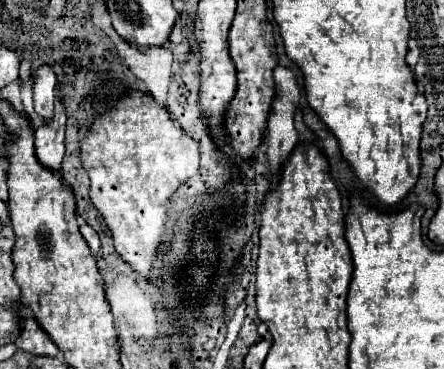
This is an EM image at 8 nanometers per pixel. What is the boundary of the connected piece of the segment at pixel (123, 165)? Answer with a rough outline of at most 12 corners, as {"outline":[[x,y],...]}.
{"outline":[[130,92],[82,140],[116,252],[150,278],[198,144]]}

